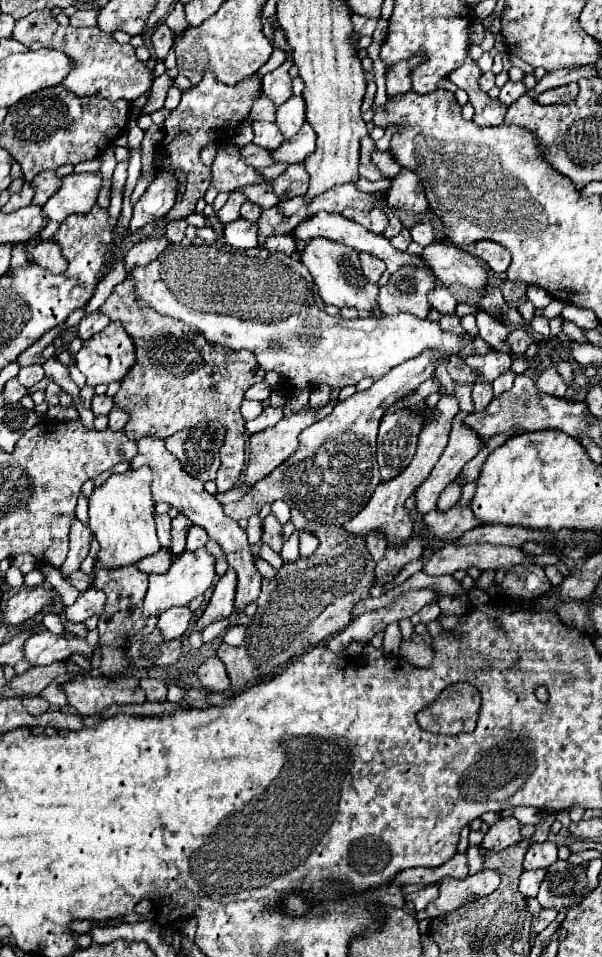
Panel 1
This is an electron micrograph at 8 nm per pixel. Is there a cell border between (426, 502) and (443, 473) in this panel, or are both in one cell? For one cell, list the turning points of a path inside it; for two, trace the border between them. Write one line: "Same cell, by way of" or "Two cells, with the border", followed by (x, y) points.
Same cell, by way of (424, 500)

